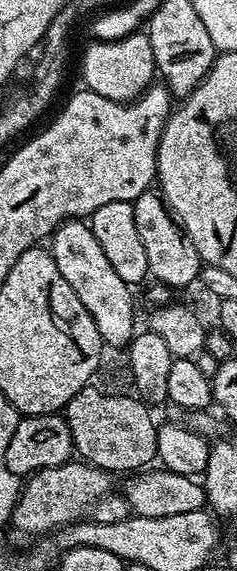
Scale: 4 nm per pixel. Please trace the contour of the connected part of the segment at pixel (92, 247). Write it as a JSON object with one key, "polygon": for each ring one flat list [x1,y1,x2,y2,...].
{"polygon":[[70,218,65,220,51,237,51,251,59,274,71,285,71,290,79,294,79,302,87,306,95,330,99,330,102,345,124,349,133,341,137,324,137,312,133,309,134,289,119,274,115,274,111,262,103,255,99,241,95,239,92,227,84,219]]}

